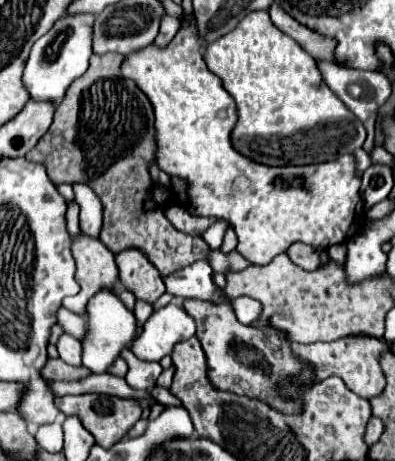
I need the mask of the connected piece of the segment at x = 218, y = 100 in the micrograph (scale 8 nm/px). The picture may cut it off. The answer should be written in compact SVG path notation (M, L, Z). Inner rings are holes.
M194 21L190 27L180 27L176 37L166 49L148 45L140 53L126 57L122 73L134 79L136 85L148 95L154 105L156 117L156 141L158 141L158 167L170 177L184 179L188 189L188 213L212 215L232 223L238 235L236 251L242 253L252 265L268 265L276 255L286 253L292 243L306 243L318 249L328 249L338 243L346 243L362 227L362 199L360 199L360 175L354 155L342 155L336 161L318 165L284 165L270 167L256 163L232 145L232 129L238 123L238 107L232 95L224 89L222 79L216 77L200 53L202 45L196 37Z

